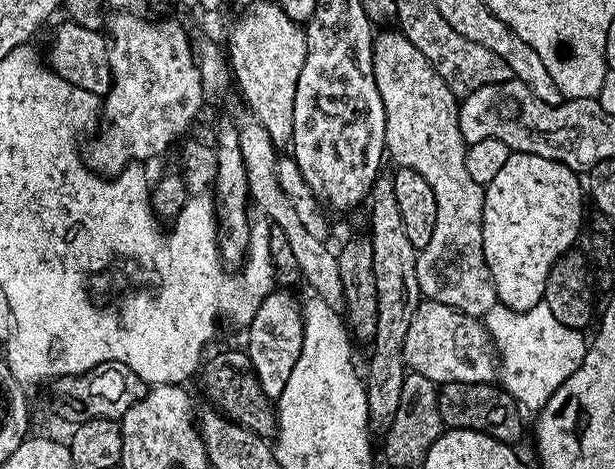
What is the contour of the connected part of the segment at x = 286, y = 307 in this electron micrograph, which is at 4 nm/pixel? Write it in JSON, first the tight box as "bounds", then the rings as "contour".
{"bounds":[244,290,304,402],"contour":[[[275,290],[269,292],[256,310],[252,322],[248,325],[250,332],[246,336],[244,351],[249,356],[256,378],[270,402],[276,402],[280,394],[284,394],[284,386],[288,386],[288,378],[292,374],[292,366],[296,366],[296,358],[300,358],[304,346],[304,326],[302,325],[303,309],[286,292]]]}

